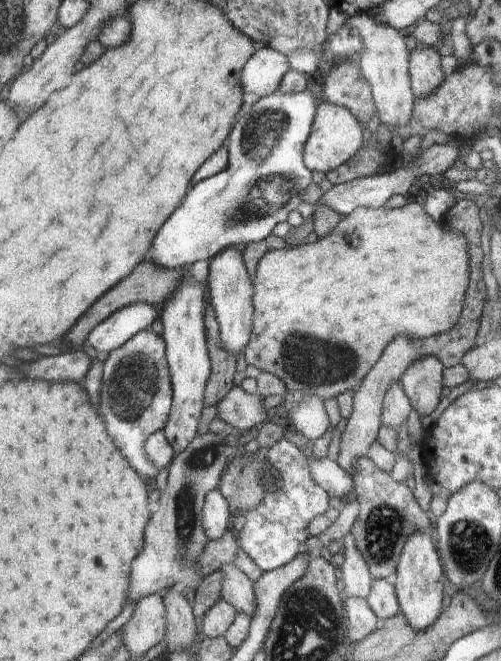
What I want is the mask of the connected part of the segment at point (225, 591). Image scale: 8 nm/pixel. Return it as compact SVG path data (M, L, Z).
M235 564L222 568L225 572L221 599L228 602L238 615L252 619L255 614L255 593L253 583L242 573Z

